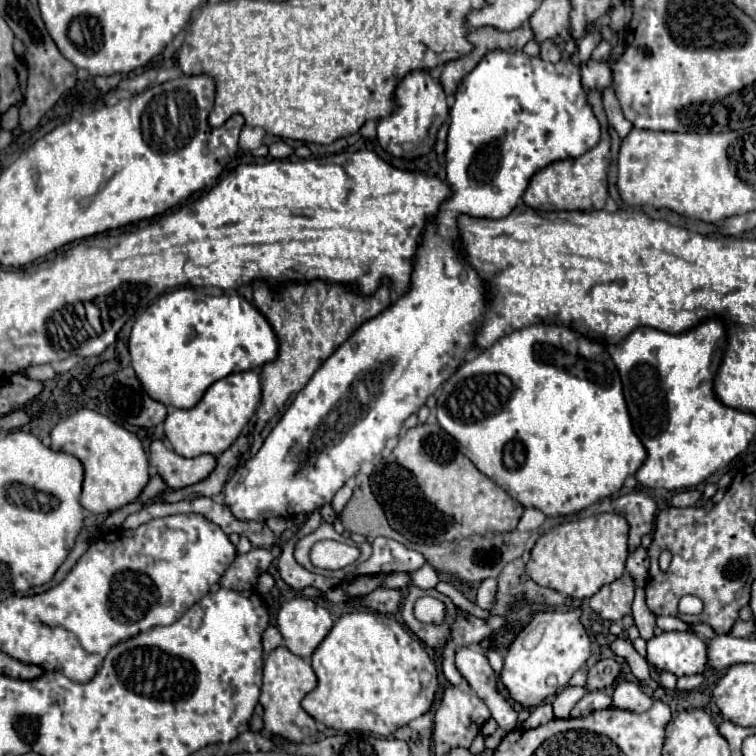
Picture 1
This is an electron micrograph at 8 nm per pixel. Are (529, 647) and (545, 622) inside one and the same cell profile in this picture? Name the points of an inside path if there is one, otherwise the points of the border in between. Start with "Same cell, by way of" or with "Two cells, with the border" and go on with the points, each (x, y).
Same cell, by way of (534, 635)

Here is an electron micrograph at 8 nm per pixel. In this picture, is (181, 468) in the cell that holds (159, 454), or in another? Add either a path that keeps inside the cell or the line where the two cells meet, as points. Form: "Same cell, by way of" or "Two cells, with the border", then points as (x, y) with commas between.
Same cell, by way of (178, 465)

